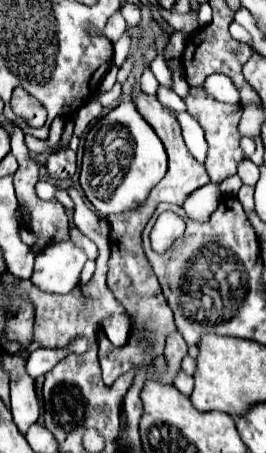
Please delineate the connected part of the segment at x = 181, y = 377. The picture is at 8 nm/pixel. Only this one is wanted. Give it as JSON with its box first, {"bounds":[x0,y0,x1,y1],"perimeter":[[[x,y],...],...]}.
{"bounds":[174,372,194,396],"perimeter":[[[178,372],[176,374],[176,378],[174,378],[174,386],[182,392],[182,394],[186,394],[186,396],[190,396],[190,392],[192,392],[192,388],[194,388],[194,380],[192,380],[192,376],[188,376],[186,372]]]}

